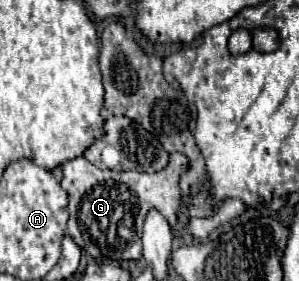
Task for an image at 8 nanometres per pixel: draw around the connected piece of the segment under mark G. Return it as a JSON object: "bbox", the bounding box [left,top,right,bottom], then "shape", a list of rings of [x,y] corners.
{"bbox":[61,153,189,261],"shape":[[[171,153],[169,165],[157,173],[141,171],[111,171],[97,169],[85,157],[63,163],[61,187],[69,195],[69,221],[67,235],[93,259],[113,259],[113,261],[137,261],[141,253],[141,233],[143,221],[151,209],[161,211],[169,221],[173,237],[179,239],[179,211],[183,207],[183,193],[179,179],[189,167],[189,159],[183,153]]]}

